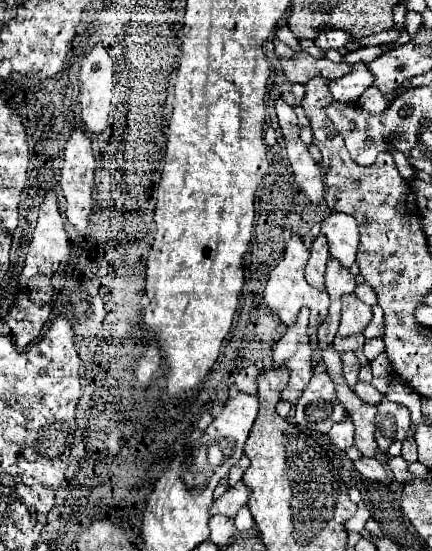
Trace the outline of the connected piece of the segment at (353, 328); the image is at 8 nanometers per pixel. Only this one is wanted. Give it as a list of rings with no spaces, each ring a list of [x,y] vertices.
[[[345,294],[341,300],[343,300],[343,310],[337,336],[347,338],[353,334],[361,334],[371,320],[371,306],[357,300],[353,294]]]

